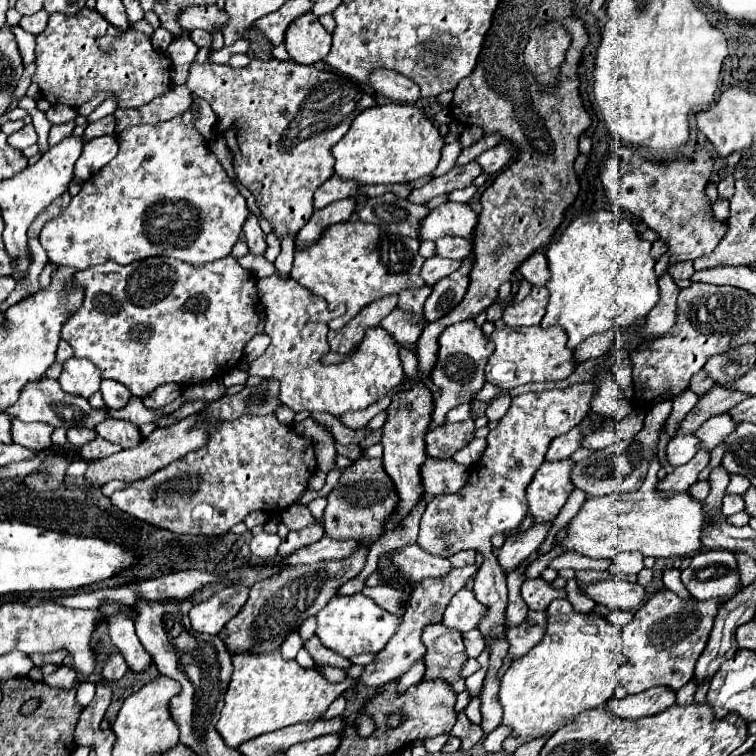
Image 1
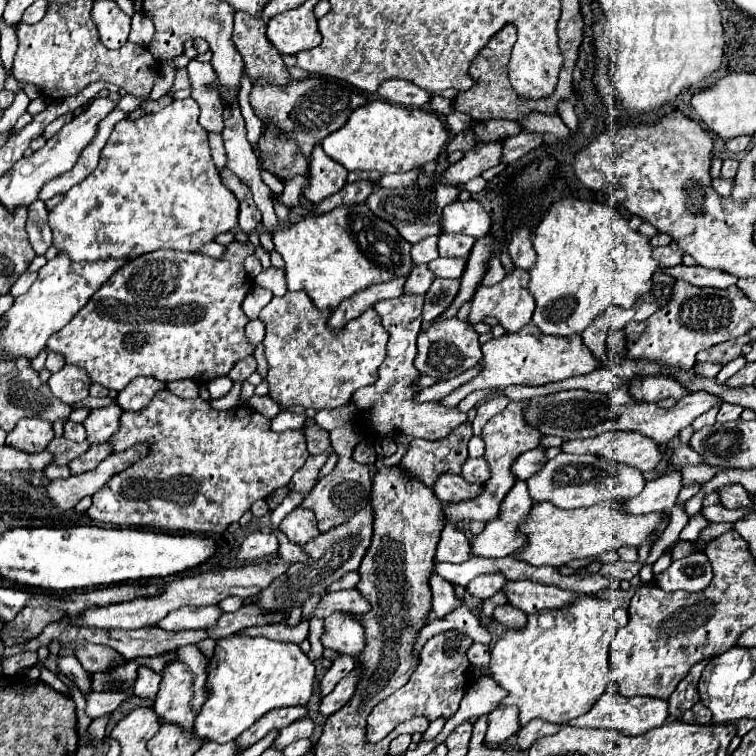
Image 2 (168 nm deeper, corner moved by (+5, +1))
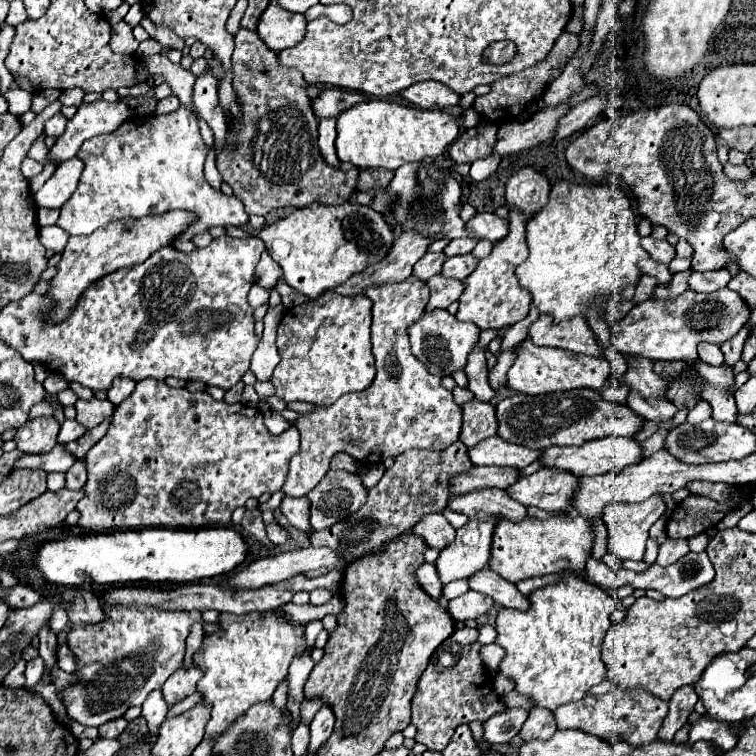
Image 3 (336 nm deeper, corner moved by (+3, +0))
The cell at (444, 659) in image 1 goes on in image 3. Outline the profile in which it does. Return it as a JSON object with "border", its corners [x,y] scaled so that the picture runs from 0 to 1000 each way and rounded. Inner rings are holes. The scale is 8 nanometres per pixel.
{"border":[[[601,832],[601,837],[571,864],[569,880],[553,901],[545,922],[545,956],[553,964],[550,980],[561,983],[569,993],[585,993],[608,956],[622,956],[627,951],[643,954],[648,946],[667,938],[664,925],[648,914],[651,893],[643,890],[632,858],[632,832]]]}

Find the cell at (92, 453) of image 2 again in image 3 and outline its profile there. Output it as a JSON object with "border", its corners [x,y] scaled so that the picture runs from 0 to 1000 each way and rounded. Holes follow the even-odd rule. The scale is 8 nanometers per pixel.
{"border":[[[103,607],[101,615],[95,615],[87,623],[87,644],[90,647],[108,647],[114,639],[114,610]]]}

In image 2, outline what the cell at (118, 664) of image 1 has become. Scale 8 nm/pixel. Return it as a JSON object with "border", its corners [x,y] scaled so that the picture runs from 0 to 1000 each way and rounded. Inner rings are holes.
{"border":[[[101,852],[98,868],[108,876],[114,889],[140,889],[148,881],[161,881],[167,873],[148,857],[140,854],[127,854],[127,852]]]}

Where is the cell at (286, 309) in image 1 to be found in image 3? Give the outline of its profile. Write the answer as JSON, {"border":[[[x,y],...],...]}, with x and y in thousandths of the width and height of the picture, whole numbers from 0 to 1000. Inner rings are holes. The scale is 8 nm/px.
{"border":[[[434,385],[423,398],[405,398],[378,409],[368,430],[365,448],[373,475],[357,501],[365,515],[365,525],[378,533],[402,530],[434,538],[455,520],[489,512],[497,499],[489,430],[492,398],[487,398],[484,390],[458,393],[444,385]]]}

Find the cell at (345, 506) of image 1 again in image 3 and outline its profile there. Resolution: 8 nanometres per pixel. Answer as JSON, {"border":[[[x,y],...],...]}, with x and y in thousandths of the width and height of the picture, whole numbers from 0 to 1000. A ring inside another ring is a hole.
{"border":[[[434,623],[429,628],[429,634],[407,652],[407,660],[413,665],[410,671],[410,692],[413,700],[431,700],[439,697],[442,692],[452,689],[458,681],[471,679],[481,665],[484,665],[484,644],[479,642],[476,628],[471,626],[460,626],[460,623]]]}

